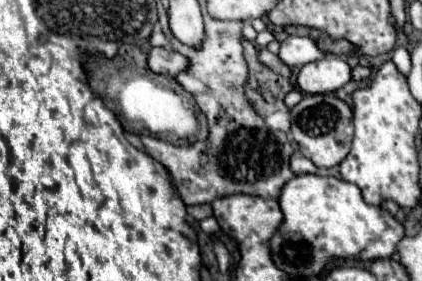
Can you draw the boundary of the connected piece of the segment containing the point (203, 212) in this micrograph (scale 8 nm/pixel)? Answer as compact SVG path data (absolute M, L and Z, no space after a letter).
M203 203L203 205L191 205L191 207L187 207L187 213L189 213L191 217L195 217L197 221L201 221L201 219L211 217L211 215L213 215L213 209L211 209L211 205Z

